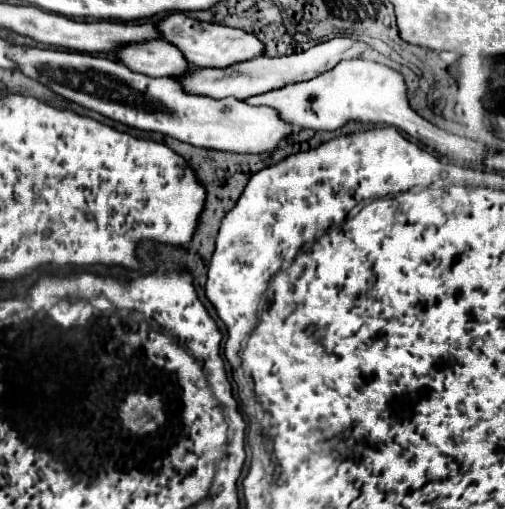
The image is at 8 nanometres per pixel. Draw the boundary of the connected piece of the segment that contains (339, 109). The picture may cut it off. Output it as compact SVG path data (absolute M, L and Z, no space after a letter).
M362 59L340 61L334 69L310 81L286 85L284 89L276 89L272 93L248 97L246 101L248 105L274 107L282 117L288 117L288 121L292 121L296 129L336 131L348 123L372 125L372 127L390 125L390 127L396 127L398 131L404 131L408 137L422 143L424 147L430 147L438 155L444 155L452 161L456 159L456 161L466 161L466 163L480 163L484 149L486 149L484 145L472 139L446 133L440 127L422 119L418 113L414 113L406 99L406 85L404 85L402 75L372 61L362 61Z

